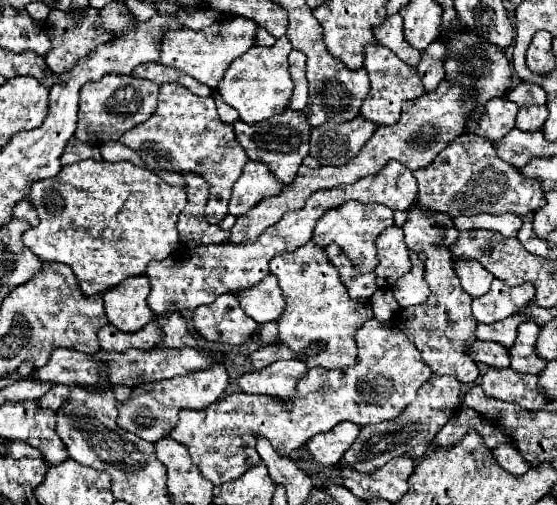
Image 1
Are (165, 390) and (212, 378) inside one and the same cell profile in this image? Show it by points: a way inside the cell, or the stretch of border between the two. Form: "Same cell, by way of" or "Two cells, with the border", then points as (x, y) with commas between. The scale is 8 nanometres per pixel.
Same cell, by way of (190, 393)

